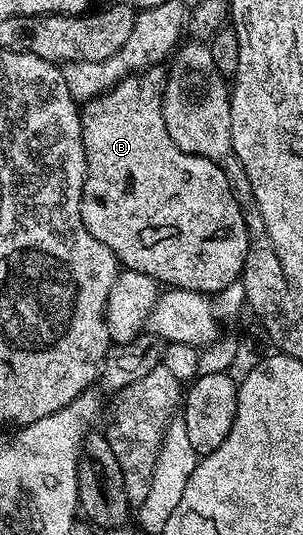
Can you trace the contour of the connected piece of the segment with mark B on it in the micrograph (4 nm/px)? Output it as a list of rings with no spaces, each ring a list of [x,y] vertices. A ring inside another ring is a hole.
[[[131,74],[115,84],[109,92],[95,96],[93,100],[87,100],[81,105],[82,114],[82,141],[86,151],[86,177],[84,178],[84,190],[82,191],[82,201],[80,202],[80,214],[87,230],[108,250],[114,252],[119,265],[123,269],[131,268],[140,274],[148,274],[152,279],[158,281],[159,285],[170,288],[183,288],[193,292],[203,294],[217,294],[223,292],[229,284],[235,283],[241,277],[244,266],[245,255],[248,254],[249,234],[246,229],[246,214],[238,204],[238,199],[234,197],[234,192],[230,189],[228,178],[216,162],[212,162],[203,156],[188,154],[176,146],[174,136],[168,134],[168,126],[164,122],[162,113],[162,88],[160,80],[154,74]]]

